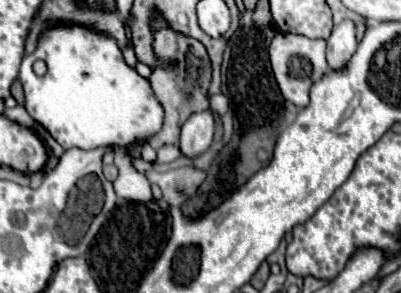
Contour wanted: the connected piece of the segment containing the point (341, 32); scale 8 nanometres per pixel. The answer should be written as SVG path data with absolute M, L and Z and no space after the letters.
M342 20L338 26L334 26L326 52L330 68L342 68L342 64L346 64L346 60L350 60L350 56L354 54L356 44L356 22Z

